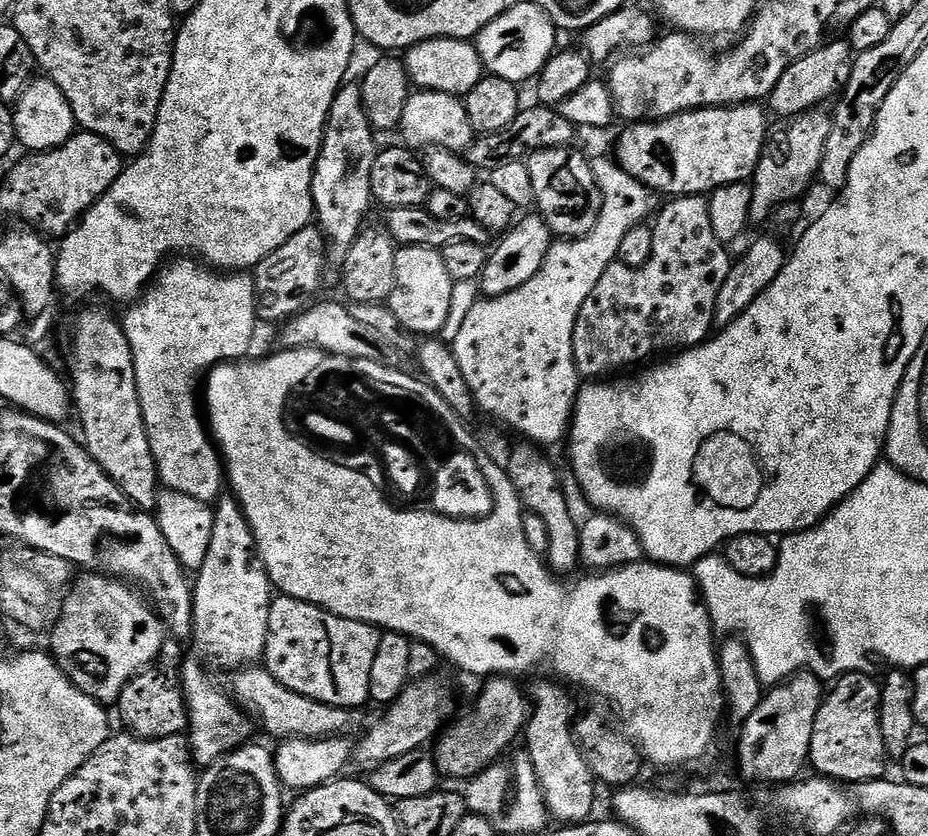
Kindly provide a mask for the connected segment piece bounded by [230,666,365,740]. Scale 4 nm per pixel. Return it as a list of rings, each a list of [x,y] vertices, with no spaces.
[[[244,666],[235,673],[232,680],[231,695],[245,712],[251,714],[272,736],[295,738],[298,740],[326,740],[329,736],[352,734],[355,728],[363,729],[364,712],[355,708],[339,708],[294,694],[278,678],[270,675],[263,666]]]

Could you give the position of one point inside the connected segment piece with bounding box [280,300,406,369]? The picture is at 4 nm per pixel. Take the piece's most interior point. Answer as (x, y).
(328, 327)

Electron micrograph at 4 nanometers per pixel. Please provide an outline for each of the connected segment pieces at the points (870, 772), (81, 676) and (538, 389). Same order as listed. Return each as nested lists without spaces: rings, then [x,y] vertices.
[[[846,672],[843,676],[835,681],[834,687],[836,689],[829,691],[825,695],[823,702],[820,704],[818,710],[818,718],[814,718],[814,734],[810,738],[810,754],[808,755],[811,767],[816,767],[821,777],[827,778],[833,782],[843,782],[845,785],[851,786],[854,784],[865,784],[868,780],[882,780],[885,779],[886,772],[884,772],[884,763],[889,763],[886,746],[883,745],[882,731],[879,729],[879,704],[881,685],[876,682],[872,674],[868,672]]]
[[[84,574],[69,588],[64,603],[51,625],[52,648],[50,655],[64,671],[66,678],[78,690],[82,690],[90,698],[99,700],[105,706],[112,706],[120,699],[120,691],[145,668],[157,663],[156,655],[164,648],[166,629],[155,608],[133,585],[99,574]]]
[[[611,155],[600,156],[597,160],[593,159],[591,166],[594,170],[594,182],[598,182],[601,198],[600,213],[598,214],[598,220],[594,222],[594,228],[577,240],[557,239],[546,254],[546,262],[542,262],[542,270],[538,270],[538,274],[534,278],[530,278],[530,282],[526,282],[526,286],[518,286],[518,290],[510,290],[501,296],[489,296],[477,300],[474,310],[470,310],[470,314],[466,314],[465,320],[462,321],[462,326],[458,330],[458,338],[454,338],[452,343],[452,353],[454,358],[458,358],[458,367],[462,369],[462,375],[466,378],[466,386],[470,386],[470,390],[474,394],[477,409],[481,413],[486,412],[488,415],[493,416],[496,420],[501,420],[506,427],[513,428],[516,432],[521,432],[528,439],[525,441],[531,442],[536,446],[556,444],[560,439],[563,441],[569,435],[572,409],[576,406],[576,393],[582,387],[582,377],[577,372],[576,363],[574,362],[574,326],[576,325],[578,314],[582,310],[582,302],[586,302],[586,298],[590,298],[594,286],[598,286],[598,278],[602,278],[602,274],[606,274],[606,270],[610,265],[617,263],[618,246],[622,244],[622,238],[626,236],[634,225],[645,223],[654,212],[654,207],[652,208],[654,196],[650,189],[642,182],[638,182],[638,178],[626,174],[626,170],[622,170],[622,166],[616,163]]]

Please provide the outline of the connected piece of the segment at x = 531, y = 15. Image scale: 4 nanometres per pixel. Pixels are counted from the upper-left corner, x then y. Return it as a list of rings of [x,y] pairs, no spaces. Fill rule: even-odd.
[[[517,2],[510,10],[506,10],[506,14],[494,18],[494,22],[485,26],[475,37],[474,43],[480,61],[491,75],[506,78],[506,82],[520,86],[523,80],[531,81],[539,77],[546,62],[557,51],[556,35],[556,25],[535,2]]]

